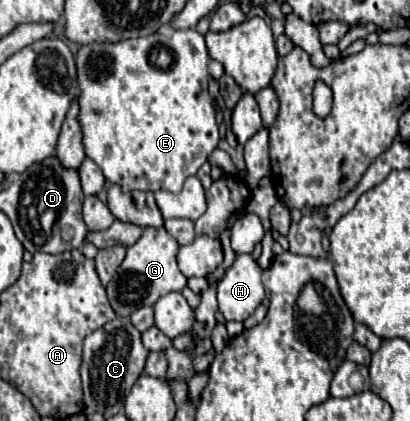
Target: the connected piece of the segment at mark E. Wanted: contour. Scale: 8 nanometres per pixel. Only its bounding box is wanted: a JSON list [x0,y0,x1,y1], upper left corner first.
[75,29,219,191]

